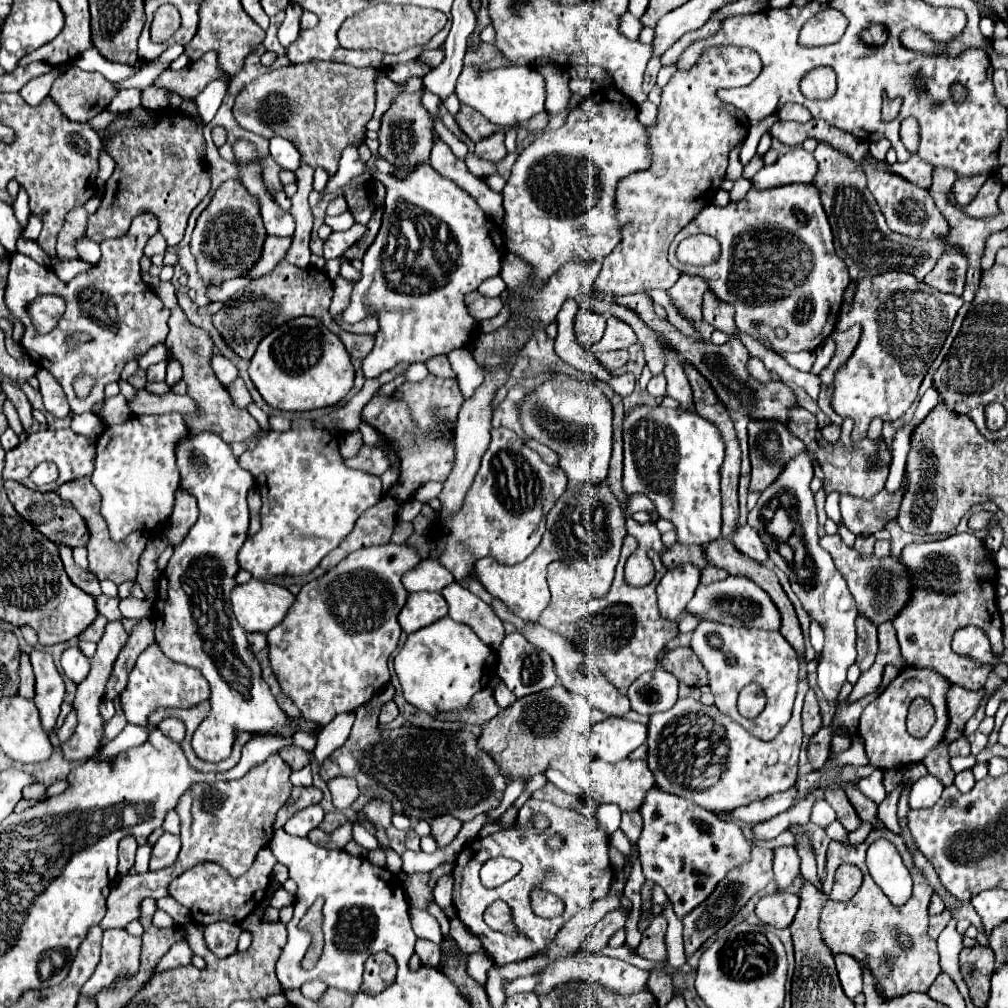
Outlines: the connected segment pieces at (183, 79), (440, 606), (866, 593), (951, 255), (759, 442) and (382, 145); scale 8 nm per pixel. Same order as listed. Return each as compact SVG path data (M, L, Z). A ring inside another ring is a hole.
M207 52L197 62L189 62L181 72L163 72L153 86L173 90L185 98L195 98L211 80L221 80L227 74L219 68L217 52Z
M413 592L399 614L399 624L405 634L413 634L447 616L447 602L439 592Z
M825 534L821 538L821 546L833 556L837 570L847 580L847 586L849 586L855 602L857 602L857 610L863 612L873 624L883 624L887 620L893 620L895 614L907 602L909 592L911 592L911 582L907 582L909 578L905 576L907 572L905 572L903 564L899 564L899 560L895 560L893 556L883 558L883 560L869 556L867 560L863 560L863 558L859 558L859 554L853 548L843 544L839 534L835 534L835 536Z
M949 246L945 248L943 256L937 260L935 268L927 274L925 284L939 292L949 292L955 296L963 294L965 278L967 278L967 256L963 256L961 248Z
M755 420L749 422L749 458L751 458L751 492L765 492L771 480L783 472L783 464L795 452L807 452L807 446L795 438L781 422Z
M399 92L395 100L391 102L391 108L381 118L379 128L379 154L395 164L395 166L407 166L407 164L423 164L429 160L431 152L431 118L429 112L421 106L421 92Z

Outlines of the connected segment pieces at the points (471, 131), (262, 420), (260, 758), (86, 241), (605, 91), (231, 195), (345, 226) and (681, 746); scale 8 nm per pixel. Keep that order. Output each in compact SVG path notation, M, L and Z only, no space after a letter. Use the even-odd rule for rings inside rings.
M461 106L461 110L457 112L455 120L457 120L459 128L461 128L461 130L469 136L469 140L473 140L473 142L483 140L483 138L487 138L487 136L491 136L491 134L495 134L495 132L503 132L503 134L507 132L507 128L499 128L499 126L491 124L489 120L485 120L479 112L475 112L475 110L469 108L469 106Z
M251 402L251 404L247 406L247 412L257 420L261 429L269 431L269 416L267 416L263 410L259 410L259 408Z
M255 738L255 740L249 740L243 746L243 756L241 756L239 764L235 764L235 768L229 770L233 774L231 778L241 778L251 766L265 762L267 756L281 750L283 746L291 746L291 742L285 740L285 738Z
M81 238L77 241L75 246L79 258L90 264L96 264L100 257L101 251L99 244L92 241L90 238Z
M601 88L571 110L561 128L539 134L535 142L519 154L511 178L503 188L503 242L509 252L531 264L531 272L535 272L535 280L531 282L543 284L551 272L557 272L573 256L583 260L603 260L619 244L613 212L615 186L619 178L649 166L647 136L643 130L643 124L637 120L637 104L631 104L617 88ZM603 102L619 102L619 108Z
M227 180L215 192L211 204L203 210L191 236L191 254L197 260L197 272L207 286L221 286L225 280L245 276L263 252L267 232L263 228L257 200L239 180Z
M345 212L345 214L341 214L341 216L335 216L335 218L331 218L331 216L325 216L325 224L329 224L333 230L349 230L351 226L353 226L353 216L351 216L351 212Z
M803 678L797 688L793 716L771 742L757 740L733 720L727 720L725 714L719 714L715 706L705 706L695 698L679 698L667 712L653 714L647 724L647 764L659 788L689 798L711 812L733 810L787 790L797 780L797 758L803 740L801 706L807 690L809 684Z

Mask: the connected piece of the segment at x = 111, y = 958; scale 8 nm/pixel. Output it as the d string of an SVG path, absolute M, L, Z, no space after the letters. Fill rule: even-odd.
M105 930L101 942L101 960L93 976L85 982L83 994L95 996L103 988L111 988L119 974L131 976L139 968L141 938L129 936L125 930Z

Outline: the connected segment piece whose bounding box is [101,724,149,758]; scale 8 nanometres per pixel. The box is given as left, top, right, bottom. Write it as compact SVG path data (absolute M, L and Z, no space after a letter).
M127 724L115 740L105 744L105 748L101 750L101 758L111 758L119 752L125 752L125 750L133 748L133 746L139 746L147 740L147 736L149 736L147 728L137 728L135 724Z

